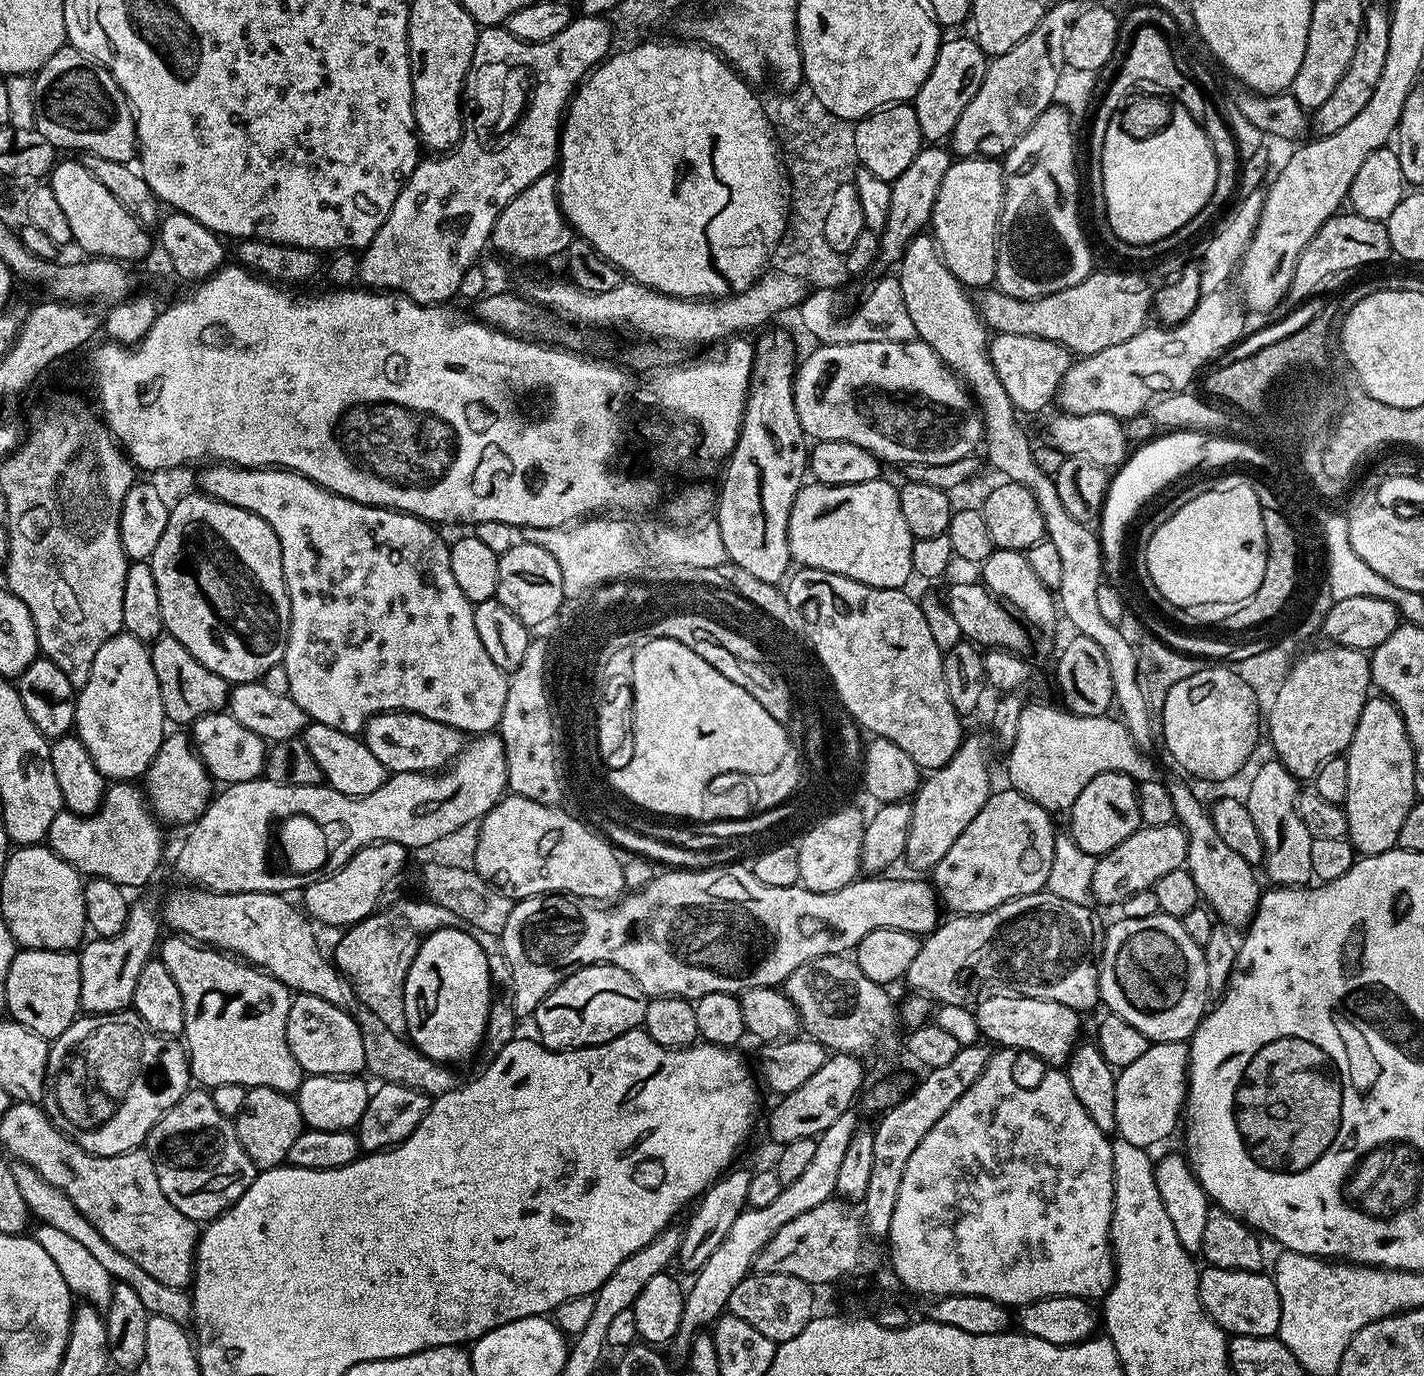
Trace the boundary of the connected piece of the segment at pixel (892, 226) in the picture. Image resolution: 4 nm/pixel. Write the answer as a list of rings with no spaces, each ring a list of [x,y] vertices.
[[[924,146],[921,147],[919,154],[914,158],[914,162],[910,162],[910,166],[906,166],[906,170],[902,170],[902,174],[898,174],[898,178],[891,181],[890,210],[886,214],[886,226],[878,234],[879,263],[895,265],[904,257],[904,251],[908,249],[908,243],[915,236],[921,235],[929,227],[932,219],[932,211],[934,210],[934,202],[938,198],[938,186],[942,186],[942,178],[952,163],[954,163],[954,156],[947,147]]]

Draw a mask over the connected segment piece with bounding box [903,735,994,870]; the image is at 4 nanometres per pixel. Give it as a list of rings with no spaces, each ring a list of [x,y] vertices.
[[[969,735],[961,740],[960,748],[950,762],[935,769],[932,776],[923,781],[916,790],[911,801],[912,817],[910,818],[910,834],[906,838],[906,850],[903,859],[909,860],[916,868],[930,870],[954,846],[958,834],[974,822],[978,810],[988,801],[993,791],[992,772],[988,769],[989,745],[978,737]]]

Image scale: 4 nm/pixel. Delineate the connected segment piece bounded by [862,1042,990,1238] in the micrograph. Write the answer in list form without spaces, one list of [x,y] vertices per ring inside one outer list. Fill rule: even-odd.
[[[980,1042],[963,1045],[958,1050],[958,1055],[947,1066],[925,1071],[924,1081],[909,1096],[908,1093],[901,1095],[899,1102],[881,1115],[884,1117],[877,1122],[872,1132],[874,1159],[870,1169],[870,1183],[866,1186],[866,1194],[862,1201],[862,1224],[869,1237],[887,1237],[890,1218],[894,1216],[894,1205],[898,1202],[898,1185],[902,1182],[902,1173],[906,1170],[910,1154],[914,1154],[918,1142],[926,1138],[934,1122],[938,1122],[938,1118],[942,1118],[942,1114],[946,1114],[946,1110],[950,1110],[950,1106],[980,1077],[982,1070],[988,1065],[990,1055],[989,1049],[986,1050],[983,1046],[985,1047]]]

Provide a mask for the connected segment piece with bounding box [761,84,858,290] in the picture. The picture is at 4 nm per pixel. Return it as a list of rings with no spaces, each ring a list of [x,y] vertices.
[[[807,84],[792,93],[765,93],[761,104],[780,146],[791,186],[788,222],[771,254],[769,267],[776,272],[801,277],[815,289],[839,289],[838,286],[848,278],[848,271],[843,255],[826,241],[825,220],[830,204],[834,202],[835,190],[851,181],[858,166],[855,125],[830,114]]]

